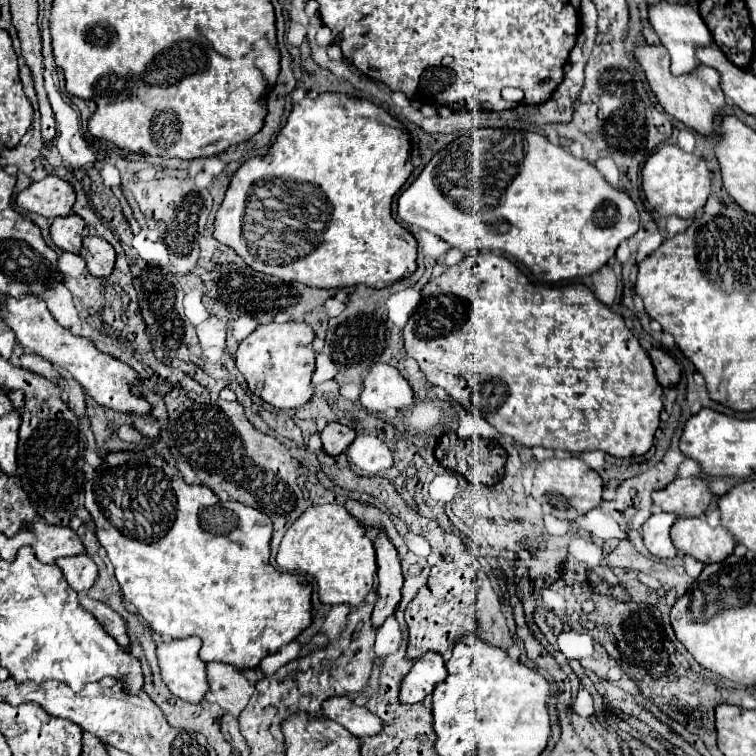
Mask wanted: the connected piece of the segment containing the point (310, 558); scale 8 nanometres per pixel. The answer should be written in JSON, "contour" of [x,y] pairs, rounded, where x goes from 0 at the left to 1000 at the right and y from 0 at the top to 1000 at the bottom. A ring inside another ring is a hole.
{"contour":[[[444,667],[407,669],[376,706],[365,746],[378,757],[413,759],[429,799],[463,799],[466,804],[481,796],[497,765],[497,735],[487,701]]]}

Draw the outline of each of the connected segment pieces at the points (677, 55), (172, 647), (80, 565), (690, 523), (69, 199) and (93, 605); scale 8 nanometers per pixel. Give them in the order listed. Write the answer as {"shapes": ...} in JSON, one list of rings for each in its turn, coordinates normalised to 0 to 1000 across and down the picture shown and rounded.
{"shapes":[[[[873,3],[868,8],[860,8],[860,32],[865,42],[870,45],[873,56],[889,74],[889,98],[913,98],[918,95],[926,82],[921,77],[921,63],[926,61],[947,61],[939,40],[931,34],[931,26],[926,24],[923,13],[915,8],[884,8],[884,3]]],[[[251,841],[243,847],[228,847],[209,852],[209,878],[217,905],[225,915],[251,931],[265,931],[278,915],[272,899],[272,876],[265,873],[265,844]]],[[[114,733],[77,738],[74,746],[82,751],[85,765],[93,772],[93,778],[98,778],[103,786],[116,783],[130,767],[130,749]]],[[[897,685],[889,696],[889,717],[897,728],[915,733],[918,738],[923,738],[926,743],[937,746],[937,743],[955,743],[958,738],[963,738],[971,730],[974,714],[968,706],[963,706],[963,701],[958,696],[947,696],[942,698],[931,685]]],[[[61,233],[53,241],[42,241],[21,259],[21,272],[34,280],[48,280],[58,288],[74,288],[93,283],[101,267],[98,246],[77,233]]],[[[114,786],[106,788],[106,802],[111,807],[116,807],[132,825],[135,831],[159,852],[159,854],[169,854],[169,841],[167,841],[167,825],[164,820],[138,796],[130,796]]]]}

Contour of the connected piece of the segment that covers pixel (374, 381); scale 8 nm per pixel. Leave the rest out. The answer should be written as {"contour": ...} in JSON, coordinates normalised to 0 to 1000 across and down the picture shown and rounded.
{"contour":[[[495,481],[481,500],[476,532],[489,545],[511,545],[513,540],[537,540],[548,532],[548,521],[537,500],[516,481]]]}

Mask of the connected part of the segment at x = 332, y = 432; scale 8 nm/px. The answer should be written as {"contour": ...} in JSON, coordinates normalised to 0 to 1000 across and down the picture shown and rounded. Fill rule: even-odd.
{"contour":[[[437,558],[423,577],[426,577],[426,593],[434,595],[437,603],[444,603],[450,598],[458,598],[458,593],[471,579],[471,571],[450,558]]]}

